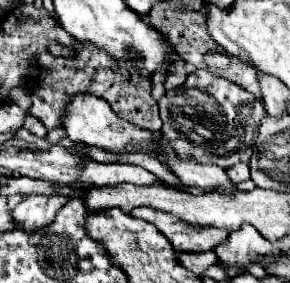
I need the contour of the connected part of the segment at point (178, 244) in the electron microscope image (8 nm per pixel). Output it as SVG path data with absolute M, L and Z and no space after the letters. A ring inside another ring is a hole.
M147 206L135 208L131 212L131 216L143 218L149 224L153 224L155 228L159 228L159 232L171 242L171 246L177 254L213 250L229 234L229 232L217 230L217 228L195 228L195 226L179 220L177 216L171 216L167 212L159 212L159 210L153 210Z

